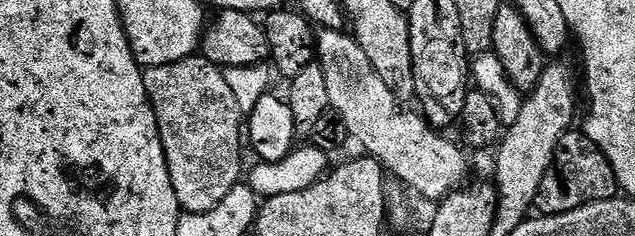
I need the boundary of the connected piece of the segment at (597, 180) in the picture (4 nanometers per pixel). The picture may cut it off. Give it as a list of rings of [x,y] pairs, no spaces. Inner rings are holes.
[[[580,132],[564,134],[556,145],[552,167],[542,176],[542,184],[536,189],[535,205],[544,216],[570,212],[591,202],[615,198],[618,194],[617,173],[596,145]]]

